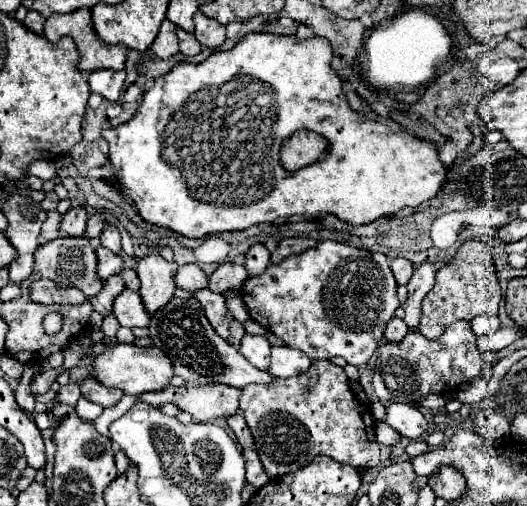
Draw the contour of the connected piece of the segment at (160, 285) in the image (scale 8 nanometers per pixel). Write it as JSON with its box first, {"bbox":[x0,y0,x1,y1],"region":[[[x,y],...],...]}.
{"bbox":[136,255,178,313],"region":[[[148,255],[138,261],[136,273],[142,281],[140,295],[148,313],[158,311],[172,299],[176,289],[176,283],[174,283],[176,269],[178,269],[178,263],[170,263],[160,255]]]}

